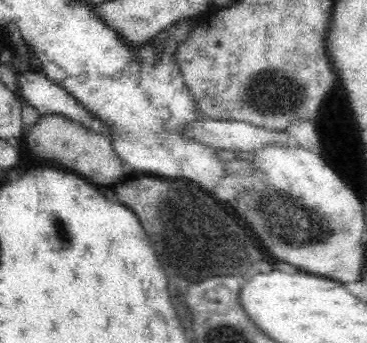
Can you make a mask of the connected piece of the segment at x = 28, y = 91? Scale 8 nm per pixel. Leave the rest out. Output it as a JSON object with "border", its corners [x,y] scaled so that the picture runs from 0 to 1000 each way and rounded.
{"border":[[[74,207],[46,222],[57,251],[57,280],[95,309],[106,332],[155,329],[232,364],[264,391],[292,397],[294,373],[272,350],[262,350],[262,338],[245,338],[229,315],[221,315],[177,259],[134,236],[123,216],[109,222]]]}

